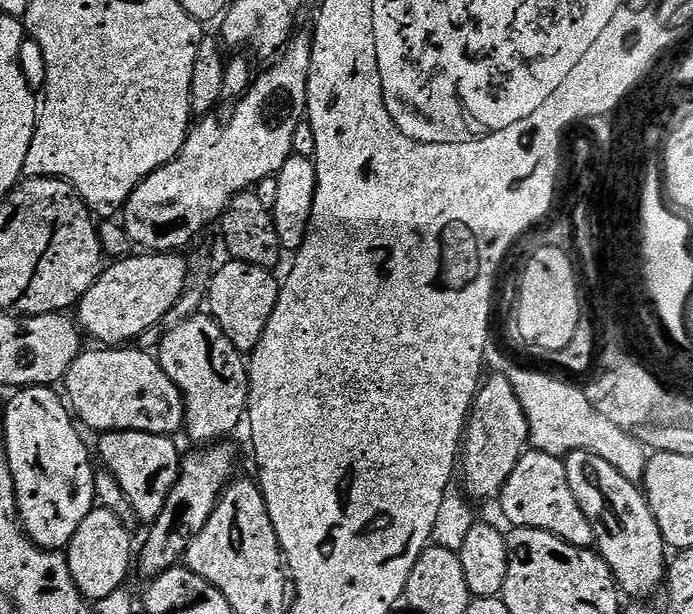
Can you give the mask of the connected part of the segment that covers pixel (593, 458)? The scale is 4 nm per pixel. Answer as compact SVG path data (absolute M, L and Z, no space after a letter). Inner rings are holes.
M570 452L564 465L570 490L574 490L574 498L594 530L595 547L612 571L619 591L625 597L632 596L628 598L652 598L666 580L666 545L647 496L622 478L606 458L598 458L593 452Z

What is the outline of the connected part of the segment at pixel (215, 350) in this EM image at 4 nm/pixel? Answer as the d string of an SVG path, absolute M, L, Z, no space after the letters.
M197 314L190 317L188 320L181 323L180 326L175 326L174 330L170 330L165 334L165 337L162 338L162 342L158 349L158 359L162 370L169 375L169 378L177 384L181 389L184 396L184 408L187 412L186 419L186 433L192 440L197 440L197 445L204 446L209 442L215 441L217 438L228 438L232 431L236 427L241 427L242 421L245 419L247 410L248 410L248 366L245 360L245 357L237 350L234 346L234 342L230 342L230 338L226 338L224 331L218 326L218 322L212 319L211 315L208 314Z

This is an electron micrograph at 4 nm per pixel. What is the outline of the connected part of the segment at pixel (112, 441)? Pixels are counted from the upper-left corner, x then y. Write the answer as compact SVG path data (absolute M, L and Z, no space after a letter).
M105 432L99 440L103 467L118 478L118 486L126 490L126 498L130 498L137 517L141 521L156 521L166 506L170 490L174 490L180 477L182 452L176 449L176 440L172 436L140 432Z

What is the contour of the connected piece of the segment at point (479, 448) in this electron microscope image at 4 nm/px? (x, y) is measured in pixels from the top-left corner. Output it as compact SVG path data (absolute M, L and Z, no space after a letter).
M507 375L492 376L489 380L487 377L481 383L475 400L472 401L472 411L462 441L462 476L464 472L462 488L464 492L476 502L479 500L495 501L500 491L506 486L510 474L514 474L514 466L518 466L529 444L526 410L522 408L522 402L518 400L514 386L509 382Z

